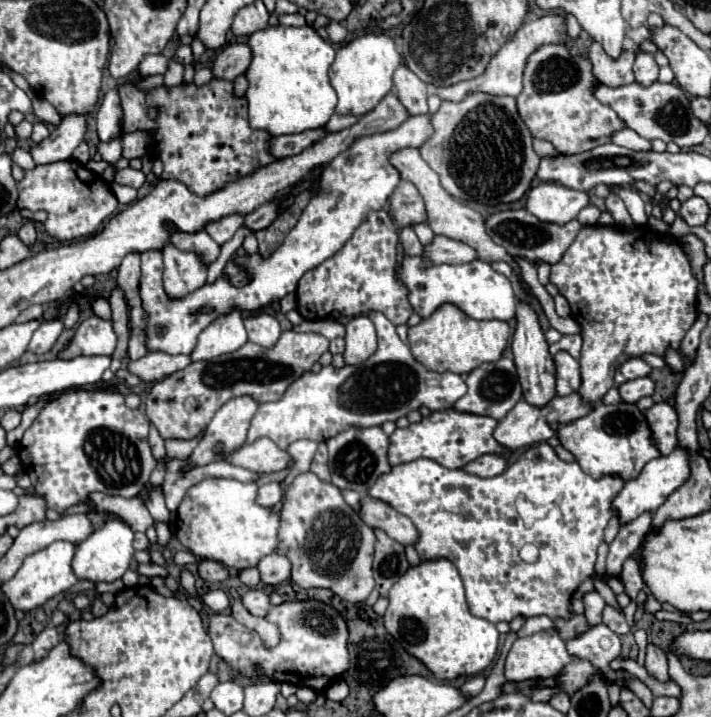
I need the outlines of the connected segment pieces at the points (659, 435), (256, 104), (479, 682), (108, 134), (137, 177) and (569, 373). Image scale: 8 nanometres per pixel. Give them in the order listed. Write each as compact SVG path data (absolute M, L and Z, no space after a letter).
M656 403L652 409L646 411L648 425L652 429L652 439L658 445L662 455L670 455L678 447L678 413L668 403Z
M308 25L266 27L252 33L248 45L252 49L250 69L246 69L250 127L268 131L270 135L324 127L336 109L336 91L328 81L328 69L336 55L334 47Z
M474 675L474 677L470 677L466 683L464 683L464 693L468 695L468 697L472 697L472 695L478 695L480 691L482 691L482 687L484 687L484 681L486 681L486 677L484 675Z
M110 89L104 95L96 121L98 121L96 129L98 129L100 141L110 141L122 135L122 105L120 105L118 89Z
M126 167L126 169L122 169L122 171L116 173L116 179L114 181L120 183L120 185L130 185L134 189L140 189L144 185L144 181L146 181L146 175L142 171L136 171L132 167Z
M558 351L554 355L554 365L556 365L556 395L570 395L576 393L580 387L580 365L578 361L566 353Z

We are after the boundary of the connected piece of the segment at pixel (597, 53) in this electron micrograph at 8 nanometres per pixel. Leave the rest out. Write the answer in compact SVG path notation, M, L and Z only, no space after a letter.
M592 41L588 49L588 59L592 63L594 77L604 85L618 87L618 85L626 85L634 81L634 73L632 73L634 53L630 51L624 51L620 59L610 59L606 51L602 49L602 45Z

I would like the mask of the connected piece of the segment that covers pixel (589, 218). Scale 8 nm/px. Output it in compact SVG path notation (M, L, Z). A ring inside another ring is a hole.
M589 205L578 215L578 221L582 223L582 225L594 225L596 221L598 221L598 215L600 215L600 210L594 205Z

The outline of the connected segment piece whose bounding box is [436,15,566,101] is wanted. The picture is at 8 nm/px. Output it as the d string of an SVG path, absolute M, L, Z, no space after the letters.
M544 15L544 17L532 17L526 19L526 23L516 31L516 35L490 59L486 71L470 81L462 81L450 87L438 87L436 95L444 101L462 101L466 95L470 93L490 93L490 95L510 95L510 97L518 97L522 91L522 73L526 67L526 61L530 57L530 53L534 53L534 49L548 45L548 43L564 43L564 35L566 35L566 17L564 15Z

